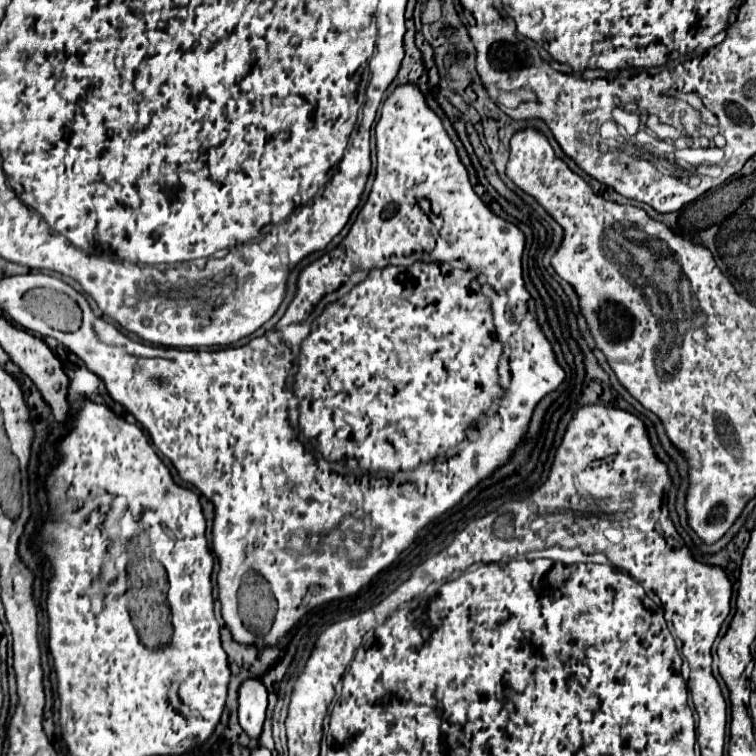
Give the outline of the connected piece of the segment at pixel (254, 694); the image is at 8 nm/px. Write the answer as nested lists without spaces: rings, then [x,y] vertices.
[[[248,679],[240,687],[238,697],[238,717],[240,725],[246,731],[248,737],[260,739],[264,719],[266,719],[266,707],[268,707],[268,691],[260,679]]]

